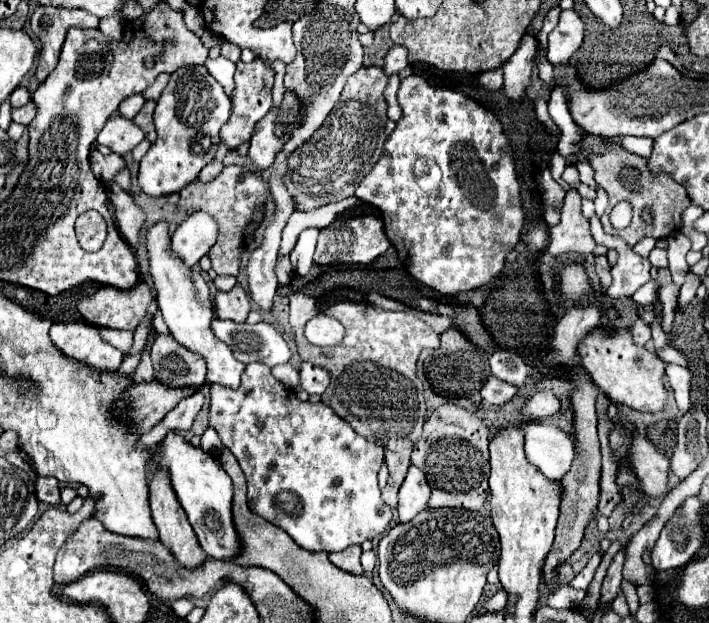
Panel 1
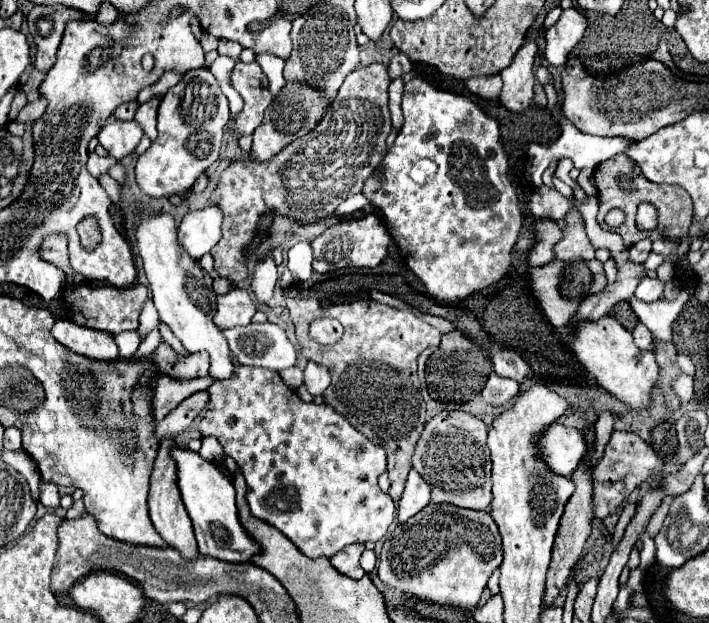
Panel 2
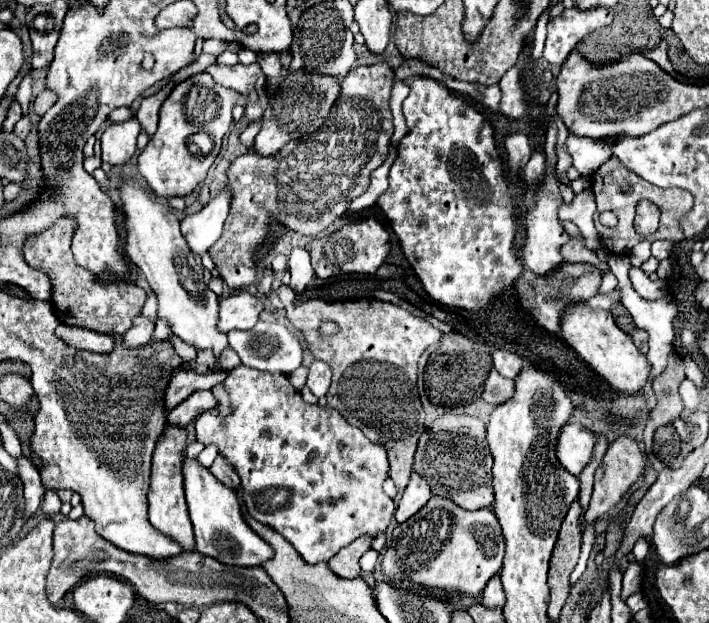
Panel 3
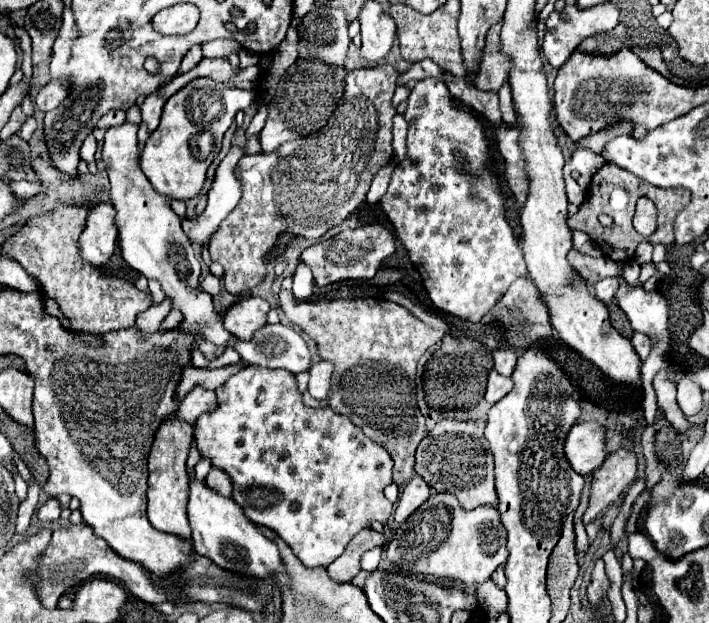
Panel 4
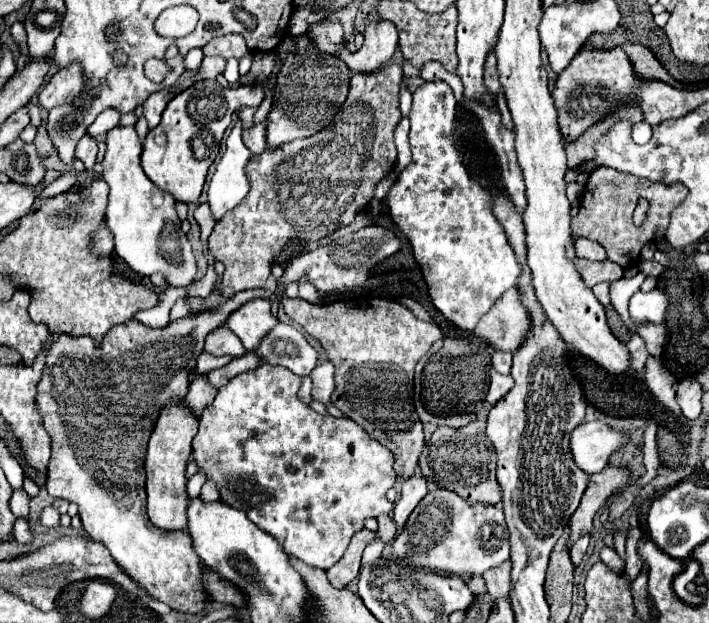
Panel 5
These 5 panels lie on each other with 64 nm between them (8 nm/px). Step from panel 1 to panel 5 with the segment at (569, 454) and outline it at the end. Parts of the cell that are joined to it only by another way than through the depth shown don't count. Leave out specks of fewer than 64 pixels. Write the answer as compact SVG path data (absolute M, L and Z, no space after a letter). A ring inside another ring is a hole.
M582 422L572 434L570 448L576 464L586 474L596 474L608 464L614 452L624 448L626 440L622 430L610 428L604 422Z

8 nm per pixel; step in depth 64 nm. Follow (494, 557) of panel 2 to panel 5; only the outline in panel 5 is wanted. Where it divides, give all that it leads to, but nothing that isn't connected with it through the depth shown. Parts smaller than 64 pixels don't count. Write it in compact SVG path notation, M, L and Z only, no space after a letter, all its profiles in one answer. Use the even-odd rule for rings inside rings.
M434 488L420 500L402 534L396 536L392 552L394 556L410 556L412 566L470 578L510 558L508 536L500 504L470 504L448 488Z

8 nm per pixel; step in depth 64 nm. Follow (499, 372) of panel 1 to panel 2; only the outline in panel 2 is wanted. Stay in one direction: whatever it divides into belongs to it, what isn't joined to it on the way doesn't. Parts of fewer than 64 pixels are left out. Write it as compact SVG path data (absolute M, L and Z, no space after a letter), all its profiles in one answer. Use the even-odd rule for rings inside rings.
M498 350L496 354L492 354L492 366L496 374L512 378L516 382L522 382L530 370L528 364L512 350Z

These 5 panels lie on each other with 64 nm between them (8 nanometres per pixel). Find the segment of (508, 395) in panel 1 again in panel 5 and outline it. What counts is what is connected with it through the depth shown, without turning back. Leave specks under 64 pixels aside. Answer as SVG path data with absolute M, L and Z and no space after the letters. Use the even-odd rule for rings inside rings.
M492 370L490 372L490 390L486 394L486 400L490 404L496 404L512 386L514 386L514 380L510 374L500 374L500 372Z

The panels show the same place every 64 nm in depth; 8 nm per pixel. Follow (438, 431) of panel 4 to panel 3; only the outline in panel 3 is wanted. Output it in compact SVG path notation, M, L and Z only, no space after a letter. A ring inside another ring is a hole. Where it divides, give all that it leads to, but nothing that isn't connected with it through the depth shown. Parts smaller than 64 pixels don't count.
M440 416L432 428L420 436L414 472L418 472L430 484L432 494L448 496L464 510L480 510L492 506L492 454L486 442L486 424L472 416Z

